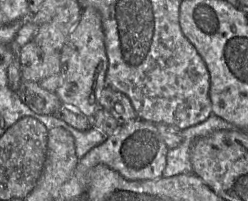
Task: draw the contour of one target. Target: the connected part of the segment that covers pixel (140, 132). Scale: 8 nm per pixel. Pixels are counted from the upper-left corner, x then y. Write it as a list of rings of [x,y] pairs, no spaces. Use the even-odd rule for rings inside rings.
[[[137,118],[133,121],[119,125],[118,129],[116,130],[116,132],[114,134],[108,136],[103,143],[92,148],[90,151],[88,151],[88,153],[83,158],[81,158],[79,160],[79,162],[80,162],[80,166],[82,166],[83,168],[88,168],[88,182],[89,182],[89,172],[97,164],[104,164],[104,165],[108,166],[109,168],[113,169],[114,171],[116,171],[118,174],[120,174],[123,178],[125,178],[127,180],[154,180],[154,179],[158,179],[158,178],[163,177],[162,173],[163,173],[164,168],[166,166],[166,159],[167,159],[168,150],[169,149],[167,148],[166,144],[164,143],[156,125],[151,122],[147,122],[147,121],[144,121],[144,120]]]

